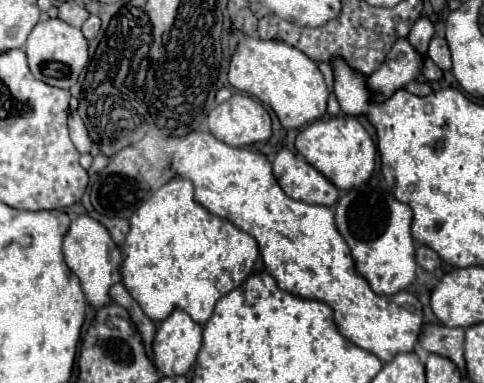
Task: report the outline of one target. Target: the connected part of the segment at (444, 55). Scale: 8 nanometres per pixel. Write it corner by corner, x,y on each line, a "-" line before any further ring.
432,38
430,48
428,48
428,56
434,60
434,64
442,70
450,70
452,62
450,62
450,50
448,50
448,42
444,38

